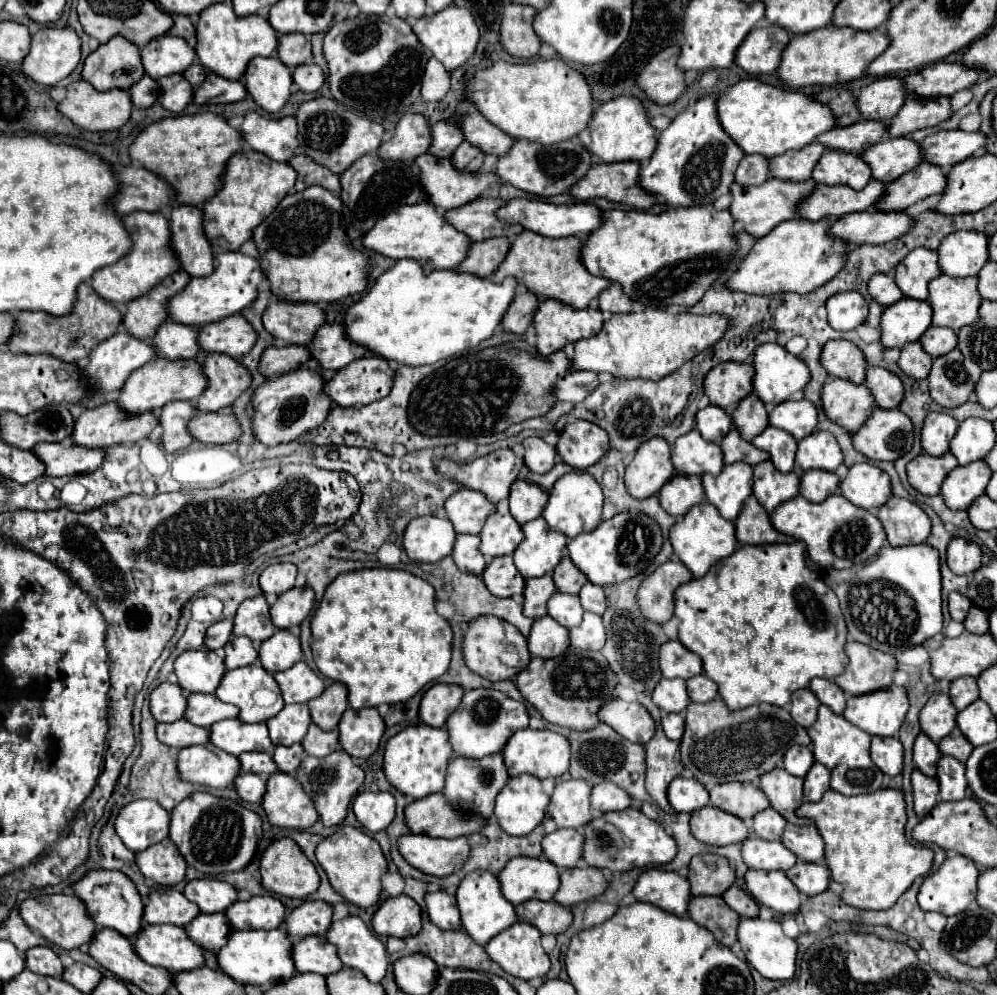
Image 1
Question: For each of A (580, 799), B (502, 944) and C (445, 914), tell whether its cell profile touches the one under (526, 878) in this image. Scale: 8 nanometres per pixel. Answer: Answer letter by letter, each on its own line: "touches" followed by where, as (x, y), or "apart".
A: apart
B: apart
C: apart

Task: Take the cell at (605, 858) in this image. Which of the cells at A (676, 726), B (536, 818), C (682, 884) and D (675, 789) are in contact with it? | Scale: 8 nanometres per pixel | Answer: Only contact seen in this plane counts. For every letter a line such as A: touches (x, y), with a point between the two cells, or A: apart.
A: apart
B: apart
C: touches (652, 866)
D: apart

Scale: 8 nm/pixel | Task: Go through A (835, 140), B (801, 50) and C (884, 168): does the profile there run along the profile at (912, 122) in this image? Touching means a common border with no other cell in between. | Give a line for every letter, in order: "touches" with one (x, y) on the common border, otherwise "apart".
A: touches (885, 129)
B: apart
C: touches (896, 137)

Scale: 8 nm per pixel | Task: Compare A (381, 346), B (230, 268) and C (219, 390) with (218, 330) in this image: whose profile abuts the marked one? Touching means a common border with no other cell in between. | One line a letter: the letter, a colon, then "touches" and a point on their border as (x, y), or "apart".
A: apart
B: touches (218, 320)
C: touches (224, 355)

